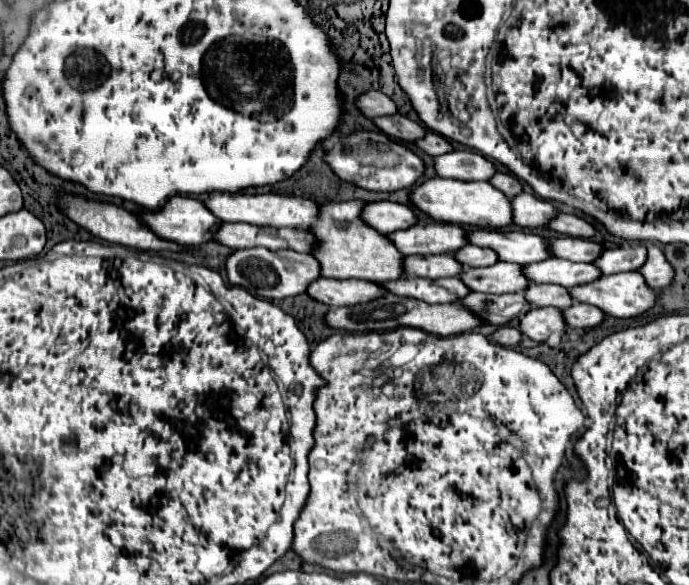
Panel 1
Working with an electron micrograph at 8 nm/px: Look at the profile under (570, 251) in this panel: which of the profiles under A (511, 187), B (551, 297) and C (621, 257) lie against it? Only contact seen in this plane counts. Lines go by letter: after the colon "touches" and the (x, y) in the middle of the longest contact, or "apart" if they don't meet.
A: apart
B: apart
C: touches (597, 255)

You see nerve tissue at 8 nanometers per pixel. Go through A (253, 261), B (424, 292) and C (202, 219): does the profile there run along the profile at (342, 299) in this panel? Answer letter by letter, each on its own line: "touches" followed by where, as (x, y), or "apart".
A: touches (310, 282)
B: touches (382, 288)
C: apart

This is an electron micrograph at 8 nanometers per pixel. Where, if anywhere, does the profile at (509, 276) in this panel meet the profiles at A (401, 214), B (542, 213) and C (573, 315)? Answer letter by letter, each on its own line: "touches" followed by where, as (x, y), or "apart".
A: apart
B: apart
C: apart

